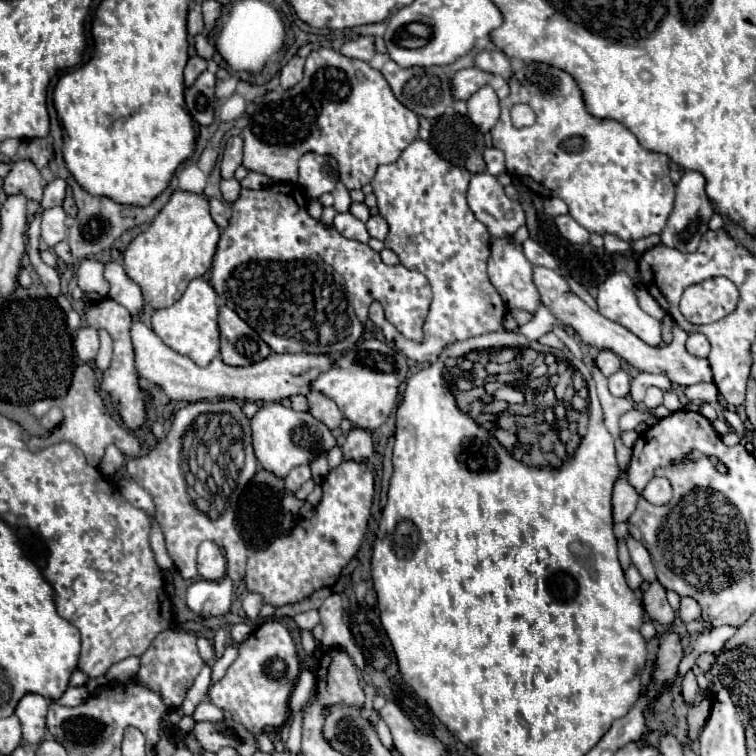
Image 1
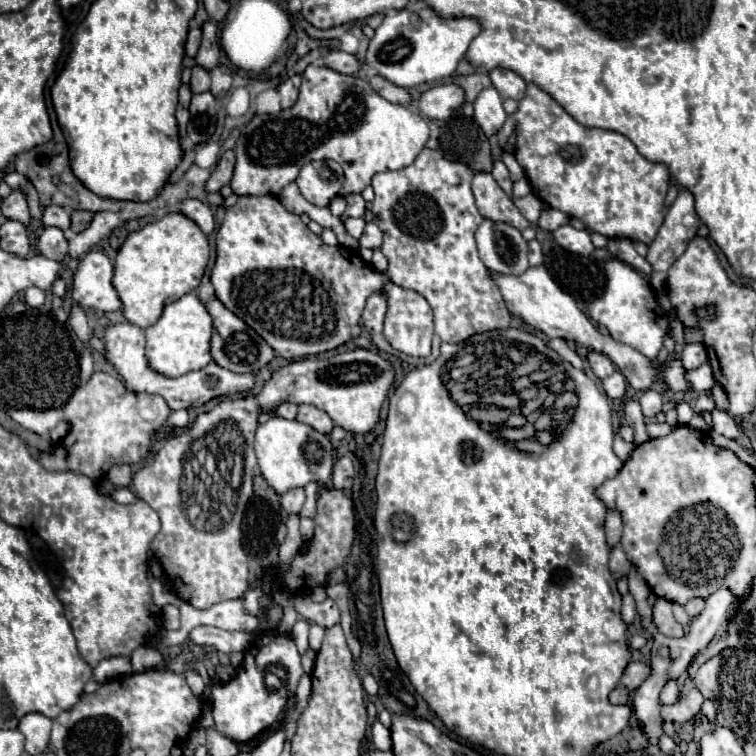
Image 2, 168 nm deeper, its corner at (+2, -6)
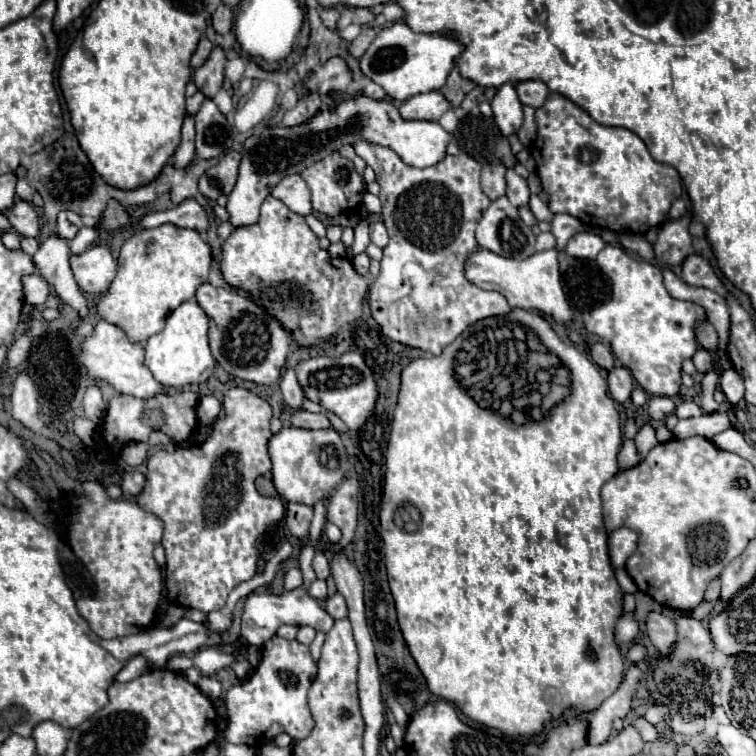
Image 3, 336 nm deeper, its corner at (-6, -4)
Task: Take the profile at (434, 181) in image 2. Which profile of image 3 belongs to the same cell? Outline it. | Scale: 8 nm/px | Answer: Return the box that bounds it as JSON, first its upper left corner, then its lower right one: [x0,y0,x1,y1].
[354,142,510,356]

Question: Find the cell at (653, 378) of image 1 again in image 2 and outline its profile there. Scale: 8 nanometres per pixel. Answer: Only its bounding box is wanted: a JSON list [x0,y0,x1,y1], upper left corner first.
[624,400,648,444]

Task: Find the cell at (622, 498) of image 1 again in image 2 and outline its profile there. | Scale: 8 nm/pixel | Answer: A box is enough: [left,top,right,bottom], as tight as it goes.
[606,510,622,546]

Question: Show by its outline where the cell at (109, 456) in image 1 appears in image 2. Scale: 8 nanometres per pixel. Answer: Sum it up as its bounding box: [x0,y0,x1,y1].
[108,464,132,488]

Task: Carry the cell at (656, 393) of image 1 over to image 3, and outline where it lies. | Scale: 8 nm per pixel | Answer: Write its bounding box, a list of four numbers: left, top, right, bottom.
[648,396,676,420]

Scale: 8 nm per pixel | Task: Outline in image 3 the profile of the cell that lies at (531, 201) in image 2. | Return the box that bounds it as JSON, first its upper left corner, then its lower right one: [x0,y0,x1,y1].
[528,196,554,222]

